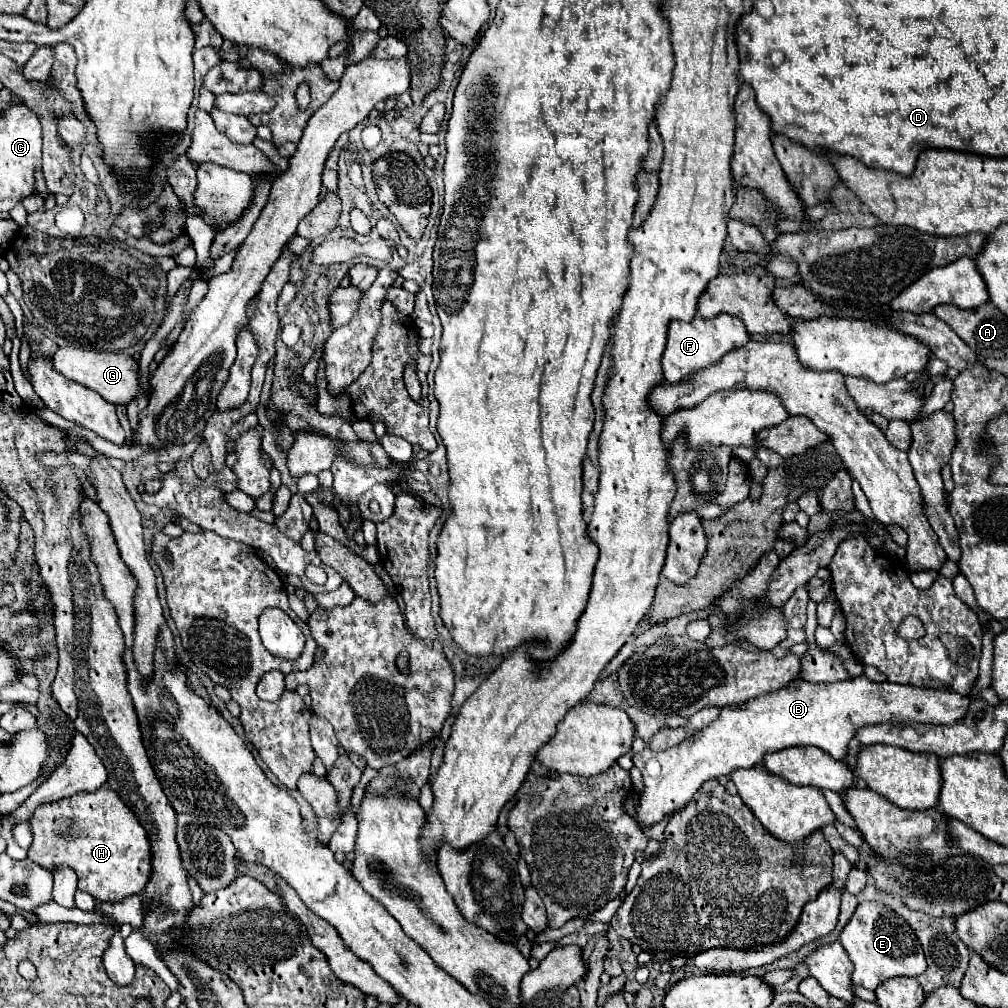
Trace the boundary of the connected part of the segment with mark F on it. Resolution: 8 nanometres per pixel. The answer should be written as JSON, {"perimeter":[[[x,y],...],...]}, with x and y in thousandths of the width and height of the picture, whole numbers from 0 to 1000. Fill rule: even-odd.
{"perimeter":[[[715,311],[707,316],[697,316],[689,313],[688,318],[668,318],[664,320],[664,330],[662,330],[662,344],[658,348],[658,372],[662,380],[674,380],[680,376],[684,370],[693,368],[705,360],[711,360],[721,348],[727,348],[735,342],[743,340],[743,330],[737,322],[735,316]]]}

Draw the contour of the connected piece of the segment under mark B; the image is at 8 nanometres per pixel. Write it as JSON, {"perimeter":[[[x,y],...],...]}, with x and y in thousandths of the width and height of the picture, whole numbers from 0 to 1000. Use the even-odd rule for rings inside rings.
{"perimeter":[[[858,670],[840,674],[834,678],[797,678],[797,676],[787,676],[781,682],[755,689],[749,693],[743,693],[731,701],[717,701],[715,709],[701,719],[699,723],[691,725],[688,731],[680,733],[676,739],[662,743],[662,745],[646,745],[644,741],[636,747],[628,747],[628,757],[630,761],[638,767],[640,783],[636,785],[634,799],[630,803],[628,813],[634,816],[636,822],[642,822],[650,816],[654,816],[658,811],[664,811],[676,801],[682,801],[682,797],[688,793],[691,783],[701,777],[703,773],[711,773],[715,769],[723,771],[729,763],[735,761],[747,761],[755,755],[759,747],[765,745],[775,745],[779,741],[787,739],[809,739],[822,747],[826,753],[838,753],[840,739],[844,731],[850,727],[850,723],[860,721],[860,719],[874,719],[874,717],[926,717],[926,719],[945,719],[953,715],[953,711],[959,709],[961,699],[965,691],[963,689],[953,689],[941,684],[914,684],[906,680],[890,680],[890,678],[866,678]]]}

